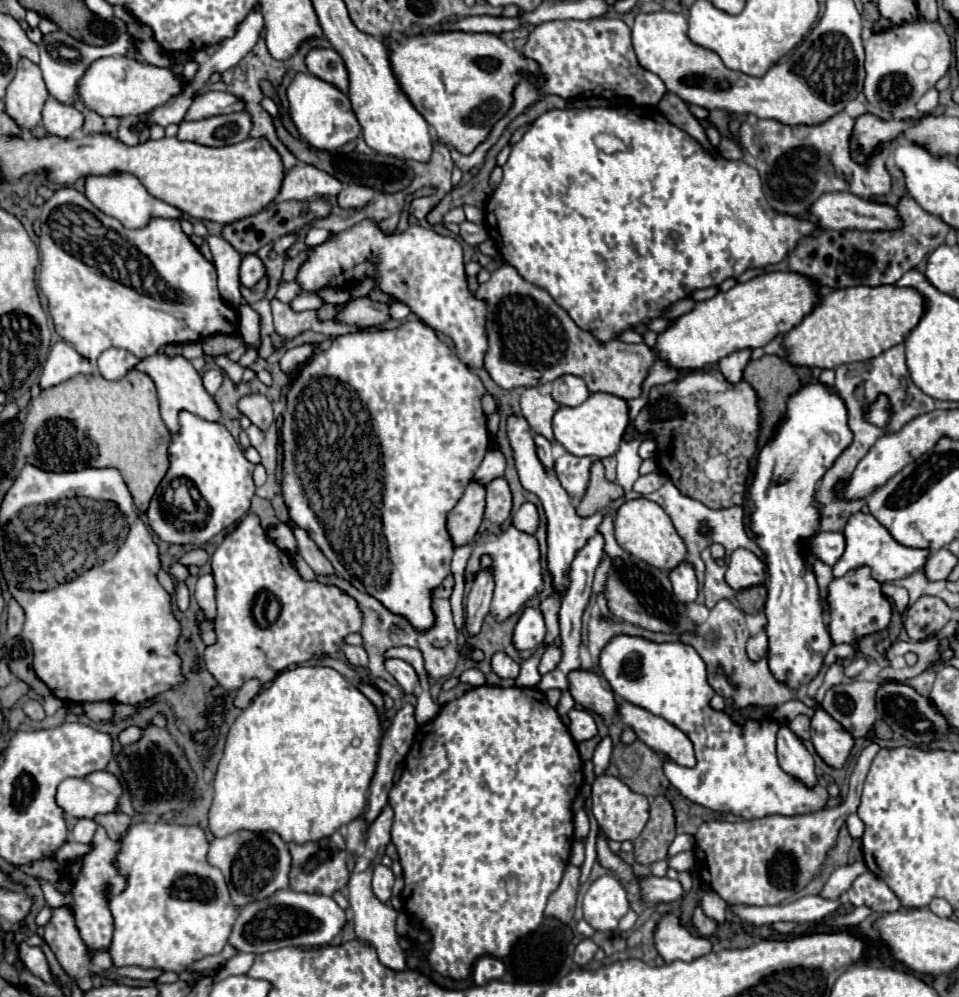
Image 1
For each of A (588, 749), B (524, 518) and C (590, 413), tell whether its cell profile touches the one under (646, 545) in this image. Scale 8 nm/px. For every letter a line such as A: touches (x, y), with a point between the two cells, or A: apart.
A: apart
B: apart
C: apart

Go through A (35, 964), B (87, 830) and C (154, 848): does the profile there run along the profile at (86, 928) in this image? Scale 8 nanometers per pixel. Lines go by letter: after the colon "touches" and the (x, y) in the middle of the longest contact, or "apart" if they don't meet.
A: apart
B: touches (93, 835)
C: touches (116, 894)

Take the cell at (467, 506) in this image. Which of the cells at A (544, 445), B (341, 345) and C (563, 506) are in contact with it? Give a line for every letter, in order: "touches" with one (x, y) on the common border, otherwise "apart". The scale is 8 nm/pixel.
A: apart
B: touches (447, 513)
C: apart

